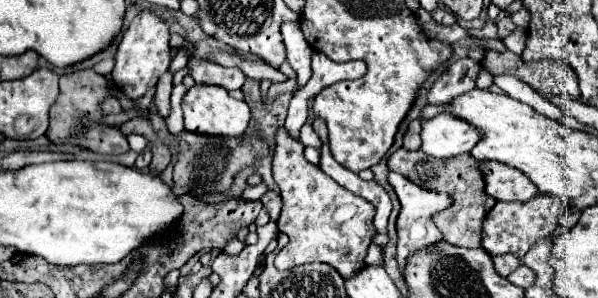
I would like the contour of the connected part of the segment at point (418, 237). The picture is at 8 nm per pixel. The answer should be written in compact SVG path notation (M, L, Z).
M388 172L388 182L394 188L394 192L396 192L398 200L400 200L400 206L402 206L400 214L398 214L398 220L396 220L396 230L398 230L398 252L396 252L396 258L398 258L400 270L404 270L404 262L414 250L426 248L426 246L434 244L436 240L442 240L440 230L432 222L432 216L438 210L444 210L446 206L450 206L452 200L446 194L436 194L436 192L424 190L424 188L412 184L408 178L404 178L402 174L396 174L396 172Z

